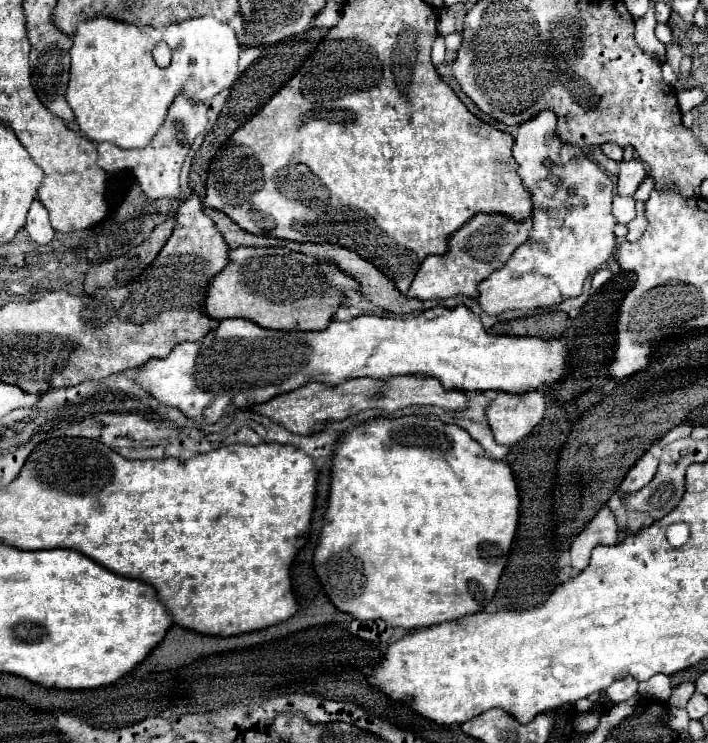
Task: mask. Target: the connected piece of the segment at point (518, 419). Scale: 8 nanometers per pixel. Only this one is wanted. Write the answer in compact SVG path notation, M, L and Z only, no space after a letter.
M540 391L530 395L498 393L486 407L486 419L496 443L514 445L524 439L544 417L546 401Z

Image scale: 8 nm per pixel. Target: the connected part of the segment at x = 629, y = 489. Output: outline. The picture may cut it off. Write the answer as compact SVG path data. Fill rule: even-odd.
M646 451L638 461L636 465L626 473L622 485L620 485L620 501L624 501L630 493L636 493L640 491L644 485L648 485L652 481L652 477L656 475L656 467L658 467L658 461L652 457L650 451Z

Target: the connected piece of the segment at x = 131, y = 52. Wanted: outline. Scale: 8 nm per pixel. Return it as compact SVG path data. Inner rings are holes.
M100 15L82 21L70 39L72 65L66 99L76 115L76 123L94 143L108 141L122 149L146 147L180 91L206 103L222 89L228 89L238 77L240 47L236 33L214 17L194 17L158 29ZM158 41L166 41L172 49L168 67L154 63L152 47Z

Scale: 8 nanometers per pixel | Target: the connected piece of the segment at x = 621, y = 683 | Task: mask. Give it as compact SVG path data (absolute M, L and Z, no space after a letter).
M624 677L624 679L618 679L614 681L608 689L606 689L606 695L612 703L622 703L622 701L628 701L632 695L638 693L638 681L634 677Z

